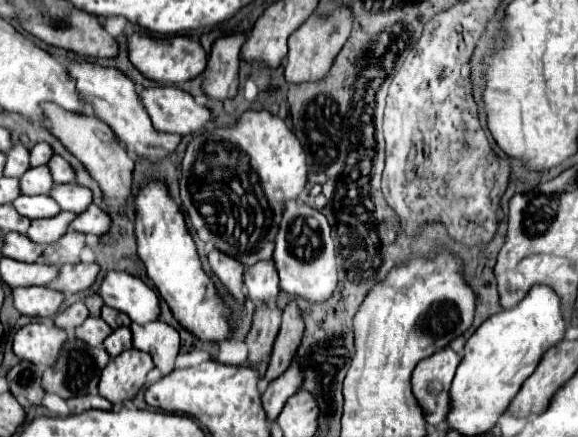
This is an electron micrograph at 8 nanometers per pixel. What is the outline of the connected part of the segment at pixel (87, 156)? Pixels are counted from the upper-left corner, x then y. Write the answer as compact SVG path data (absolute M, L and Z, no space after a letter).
M48 103L44 107L48 111L48 123L52 135L56 135L62 145L86 167L90 177L100 185L104 193L104 201L110 209L124 211L128 197L132 195L132 171L134 171L134 159L122 149L122 145L116 141L114 131L100 119L92 115L70 115L70 111L64 111L62 107L56 107L54 103Z

